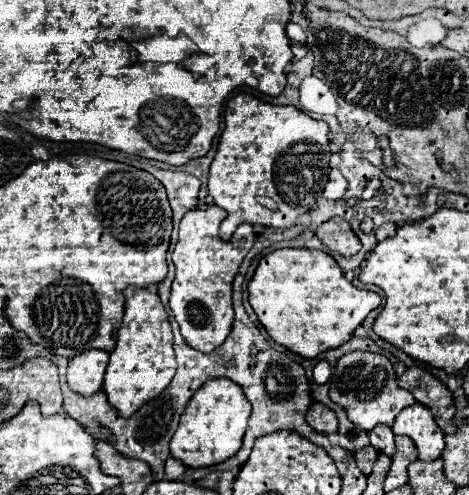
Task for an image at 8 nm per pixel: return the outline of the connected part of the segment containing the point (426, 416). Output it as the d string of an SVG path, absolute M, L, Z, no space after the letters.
M418 402L402 408L392 424L392 430L414 440L420 460L436 460L444 450L444 432L436 424L430 408Z

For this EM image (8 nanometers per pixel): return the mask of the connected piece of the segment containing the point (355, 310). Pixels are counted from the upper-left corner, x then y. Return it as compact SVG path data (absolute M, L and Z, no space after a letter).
M282 248L266 254L248 282L248 292L268 336L304 358L316 358L348 342L370 310L380 306L380 296L348 282L328 252L310 248Z

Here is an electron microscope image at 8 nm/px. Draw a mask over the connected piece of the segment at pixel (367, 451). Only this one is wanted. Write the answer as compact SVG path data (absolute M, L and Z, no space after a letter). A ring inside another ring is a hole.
M364 446L360 450L354 452L354 458L356 458L356 464L358 468L368 476L372 472L372 466L374 466L374 460L378 458L378 452L372 448L372 446Z

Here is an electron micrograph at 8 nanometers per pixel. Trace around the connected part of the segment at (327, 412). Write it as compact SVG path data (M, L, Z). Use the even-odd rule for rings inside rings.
M314 402L306 414L306 420L308 424L320 432L320 434L330 434L330 432L336 432L338 430L338 418L336 418L336 412L330 410L328 406L324 404L318 404Z

